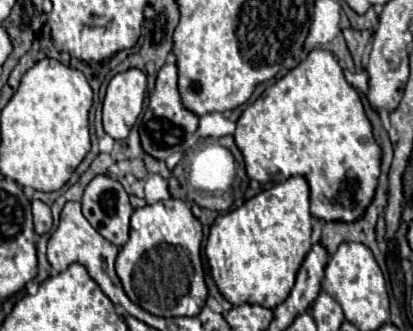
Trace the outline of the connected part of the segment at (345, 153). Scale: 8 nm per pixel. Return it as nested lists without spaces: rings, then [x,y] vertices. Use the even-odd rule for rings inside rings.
[[[325,49],[311,51],[305,61],[267,87],[263,95],[241,113],[233,137],[251,179],[259,183],[281,183],[293,175],[305,177],[311,189],[311,215],[323,221],[355,221],[373,201],[381,151],[371,135],[371,123],[365,117],[357,91],[345,81],[337,59]]]

